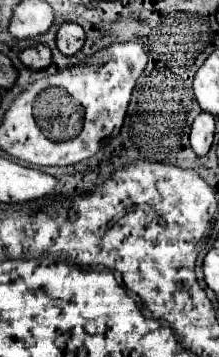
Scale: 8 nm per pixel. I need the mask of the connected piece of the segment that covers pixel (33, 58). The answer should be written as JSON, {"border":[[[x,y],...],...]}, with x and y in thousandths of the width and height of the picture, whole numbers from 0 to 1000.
{"border":[[[178,120],[160,132],[132,132],[132,137],[96,143],[87,165],[105,171],[114,188],[132,188],[151,199],[178,199],[178,193],[205,193],[215,182],[233,182],[233,143],[224,143],[215,126]]]}

